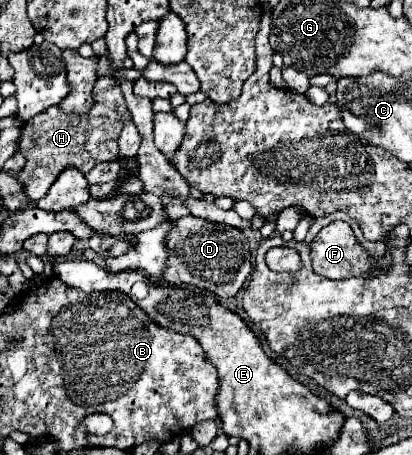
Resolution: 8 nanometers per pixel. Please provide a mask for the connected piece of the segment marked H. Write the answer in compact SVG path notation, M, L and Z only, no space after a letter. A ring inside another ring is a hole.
M100 76L94 84L92 96L94 106L86 114L62 114L58 106L54 106L24 124L20 136L20 152L26 158L26 166L16 172L16 180L22 184L22 192L26 192L28 200L40 200L54 184L58 174L68 166L76 166L80 172L88 172L100 162L118 160L116 140L122 132L122 126L132 120L120 86L116 80Z

